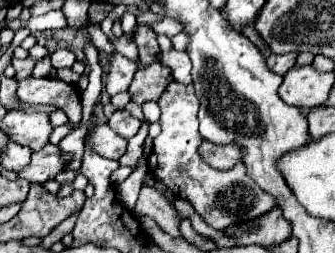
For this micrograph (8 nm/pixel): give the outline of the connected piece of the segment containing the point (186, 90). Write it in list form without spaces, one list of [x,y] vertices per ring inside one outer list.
[[[172,81],[158,101],[162,115],[162,133],[154,139],[154,151],[150,155],[150,173],[162,181],[176,197],[188,201],[194,211],[212,227],[212,229],[228,229],[232,225],[240,225],[252,219],[258,219],[274,209],[276,201],[268,193],[264,193],[248,175],[246,165],[238,163],[230,171],[218,171],[206,165],[198,157],[198,145],[202,137],[198,133],[198,99],[194,95],[192,85],[182,85]]]

